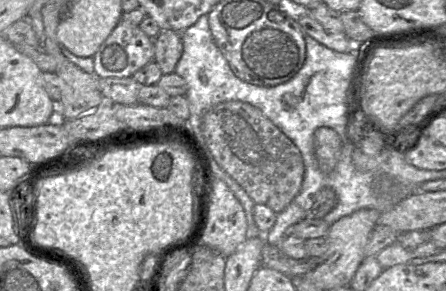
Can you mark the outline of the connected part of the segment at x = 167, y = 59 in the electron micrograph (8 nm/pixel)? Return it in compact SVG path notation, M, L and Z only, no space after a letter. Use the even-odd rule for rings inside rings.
M161 31L154 39L154 62L158 64L163 75L175 72L183 53L182 32Z

